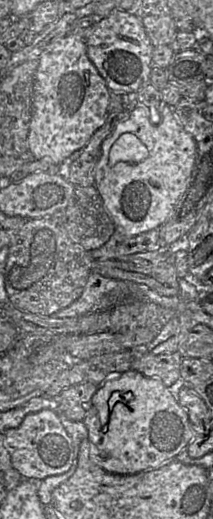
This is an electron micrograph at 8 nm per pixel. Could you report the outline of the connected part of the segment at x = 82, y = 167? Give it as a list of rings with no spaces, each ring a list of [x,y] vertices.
[[[126,111],[109,113],[105,124],[98,129],[76,160],[70,164],[61,164],[59,174],[74,186],[93,186],[95,184],[95,168],[101,156],[103,141],[114,131],[117,124],[126,119]]]

